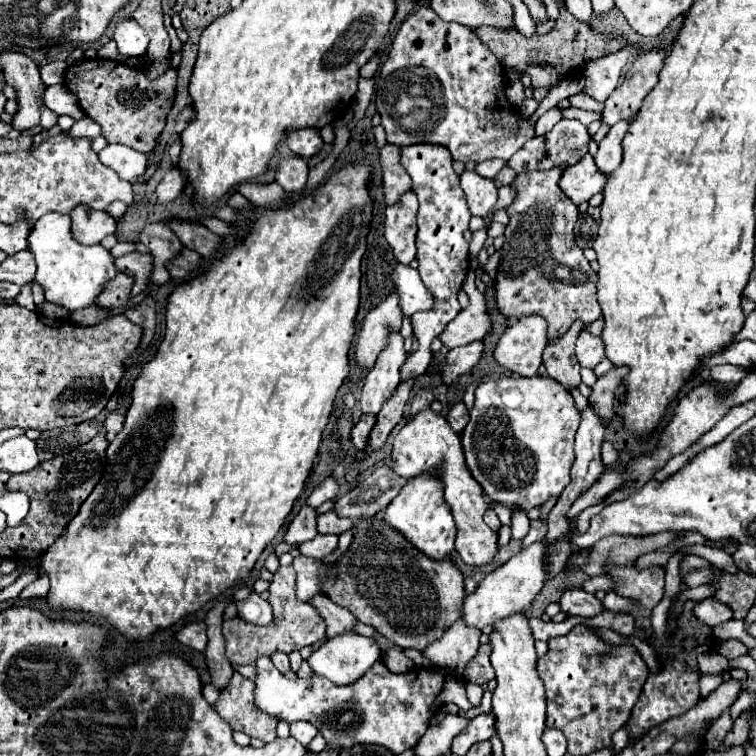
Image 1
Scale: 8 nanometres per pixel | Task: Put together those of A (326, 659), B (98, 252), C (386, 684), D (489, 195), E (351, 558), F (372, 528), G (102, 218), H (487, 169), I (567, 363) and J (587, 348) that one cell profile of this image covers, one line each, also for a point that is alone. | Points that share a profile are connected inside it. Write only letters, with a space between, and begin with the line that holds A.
A
B
C
D
E F
G
H
I
J

